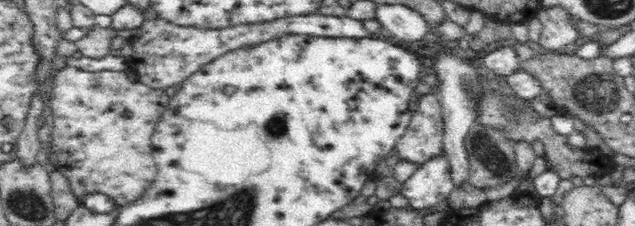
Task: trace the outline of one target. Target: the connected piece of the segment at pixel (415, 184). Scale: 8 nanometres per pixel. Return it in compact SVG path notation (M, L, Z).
M439 154L425 164L401 186L401 192L409 198L409 208L429 208L445 200L455 188L451 176L451 164L447 154Z

